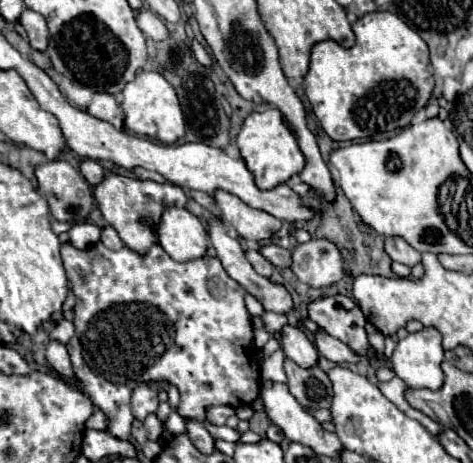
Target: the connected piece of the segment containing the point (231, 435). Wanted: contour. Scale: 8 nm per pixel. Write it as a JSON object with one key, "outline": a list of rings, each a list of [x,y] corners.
{"outline":[[[205,421],[205,429],[213,435],[213,439],[223,439],[223,441],[229,441],[229,443],[239,443],[241,439],[241,433],[237,429],[231,429],[231,427],[217,427],[217,425],[211,425]]]}

